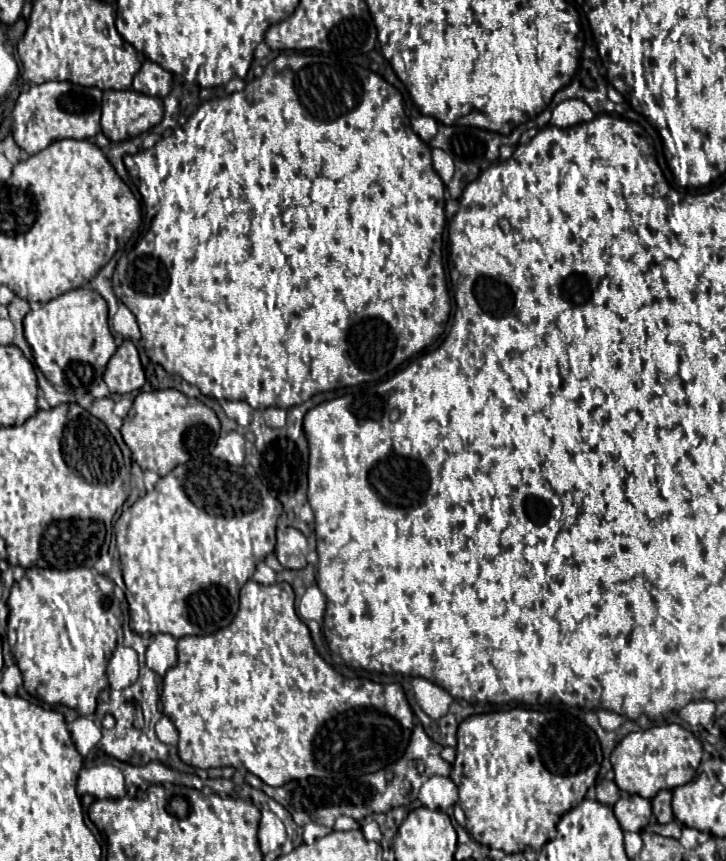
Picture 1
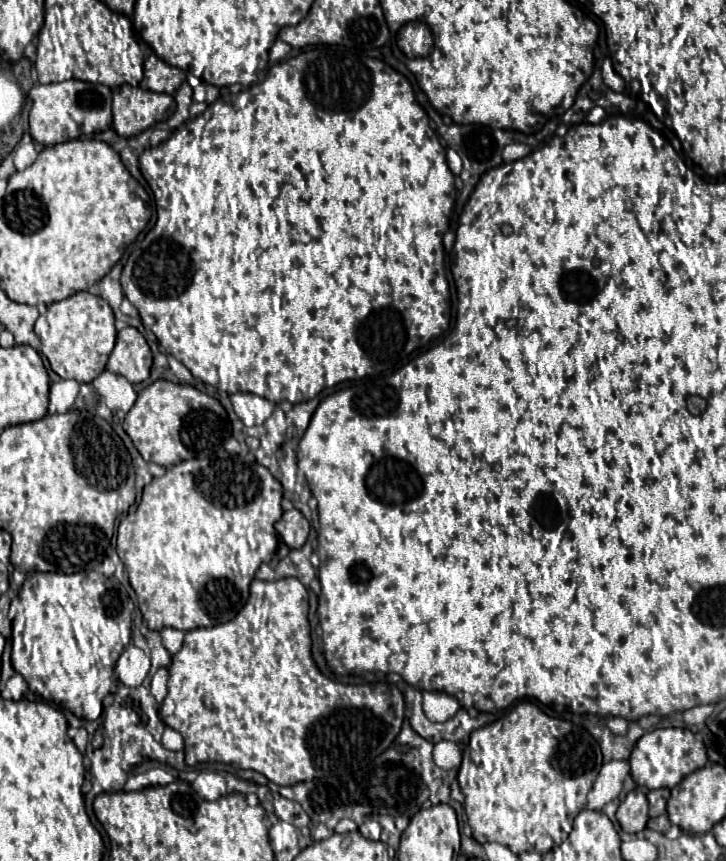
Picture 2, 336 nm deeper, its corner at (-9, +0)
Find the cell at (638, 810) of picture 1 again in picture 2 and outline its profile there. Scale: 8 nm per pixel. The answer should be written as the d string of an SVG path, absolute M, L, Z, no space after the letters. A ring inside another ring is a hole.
M641 788L631 790L627 798L621 802L617 810L617 820L621 828L629 834L637 834L645 830L649 820L649 802L647 802L647 794Z

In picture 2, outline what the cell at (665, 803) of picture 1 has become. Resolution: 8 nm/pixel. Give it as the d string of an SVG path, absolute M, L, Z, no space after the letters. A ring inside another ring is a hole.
M661 788L661 790L651 790L647 792L647 800L649 800L649 816L655 818L655 816L661 816L667 812L667 800L669 800L671 792L667 788Z

